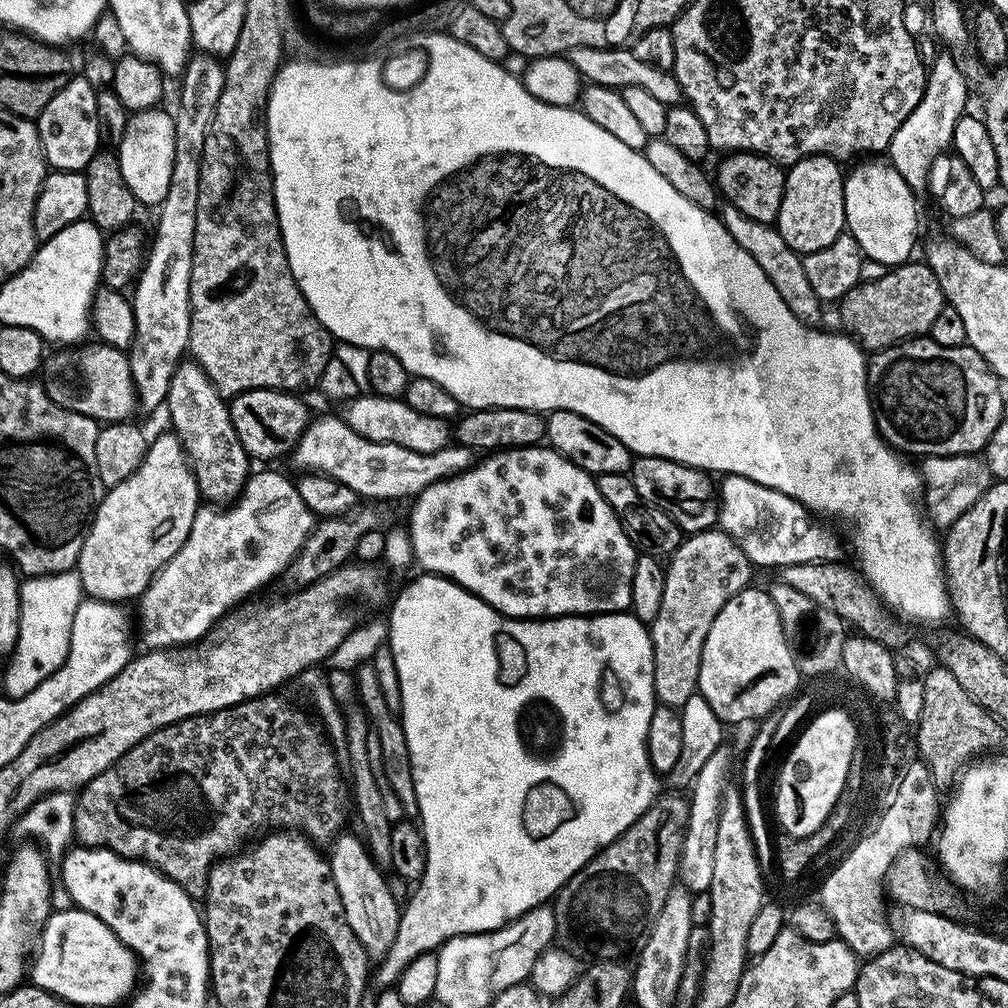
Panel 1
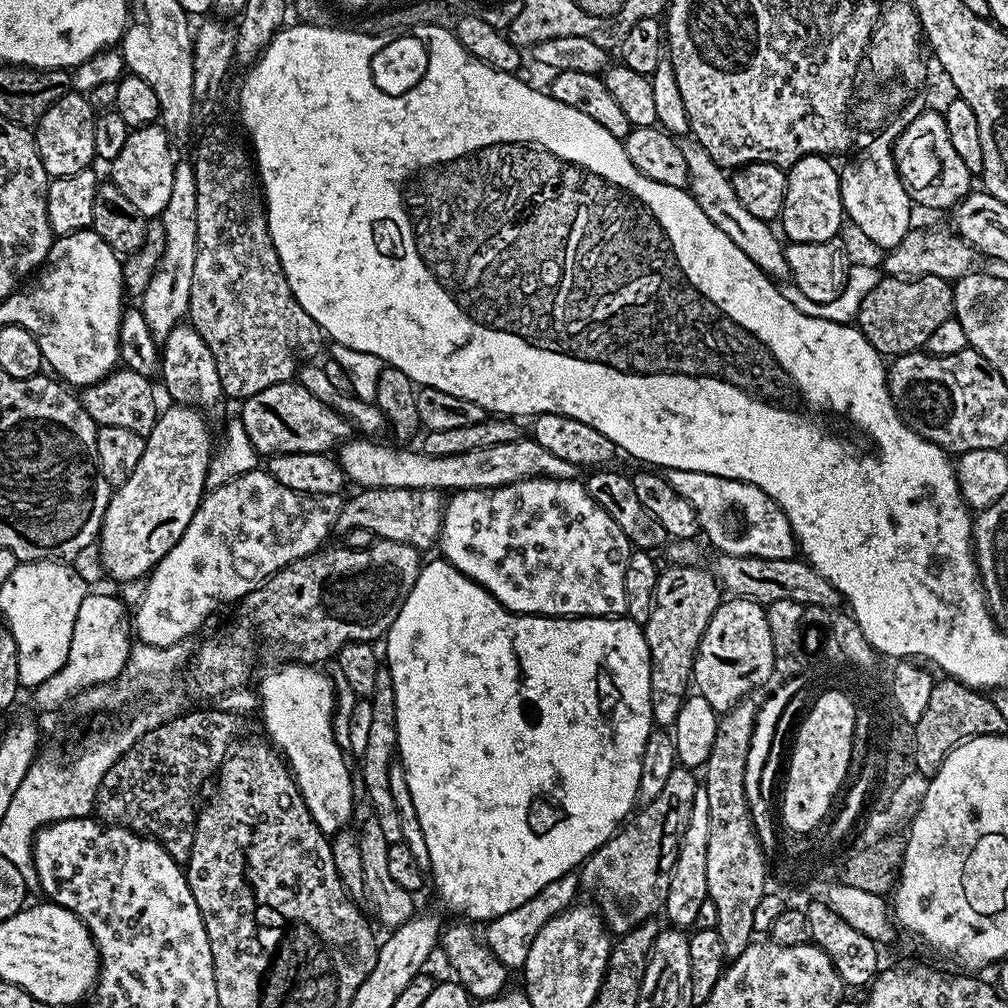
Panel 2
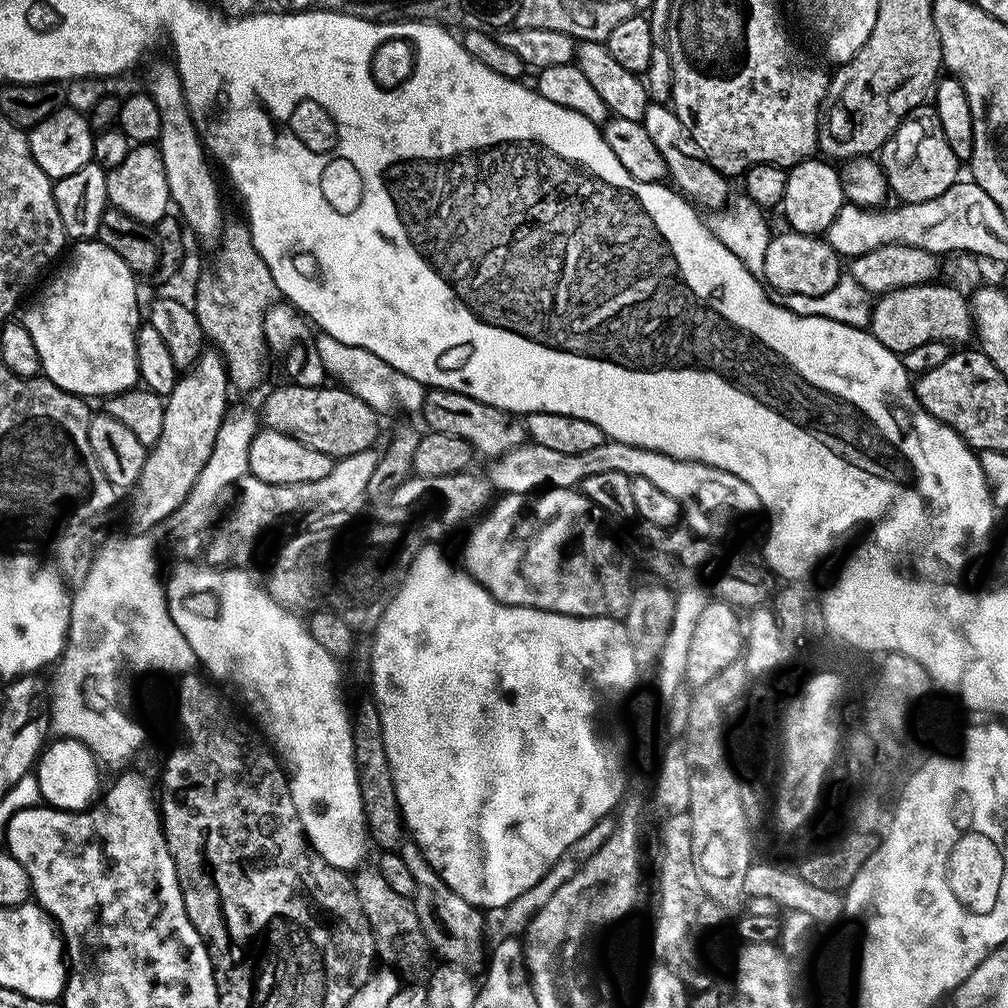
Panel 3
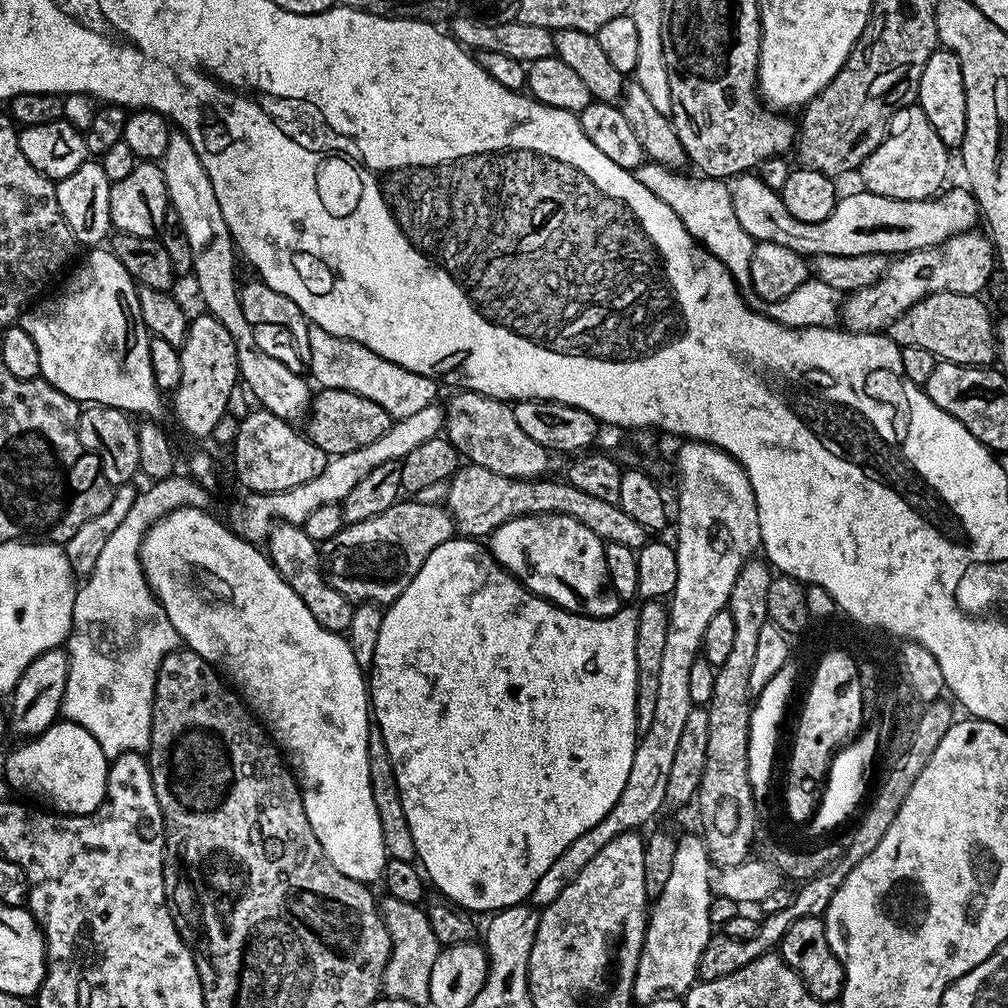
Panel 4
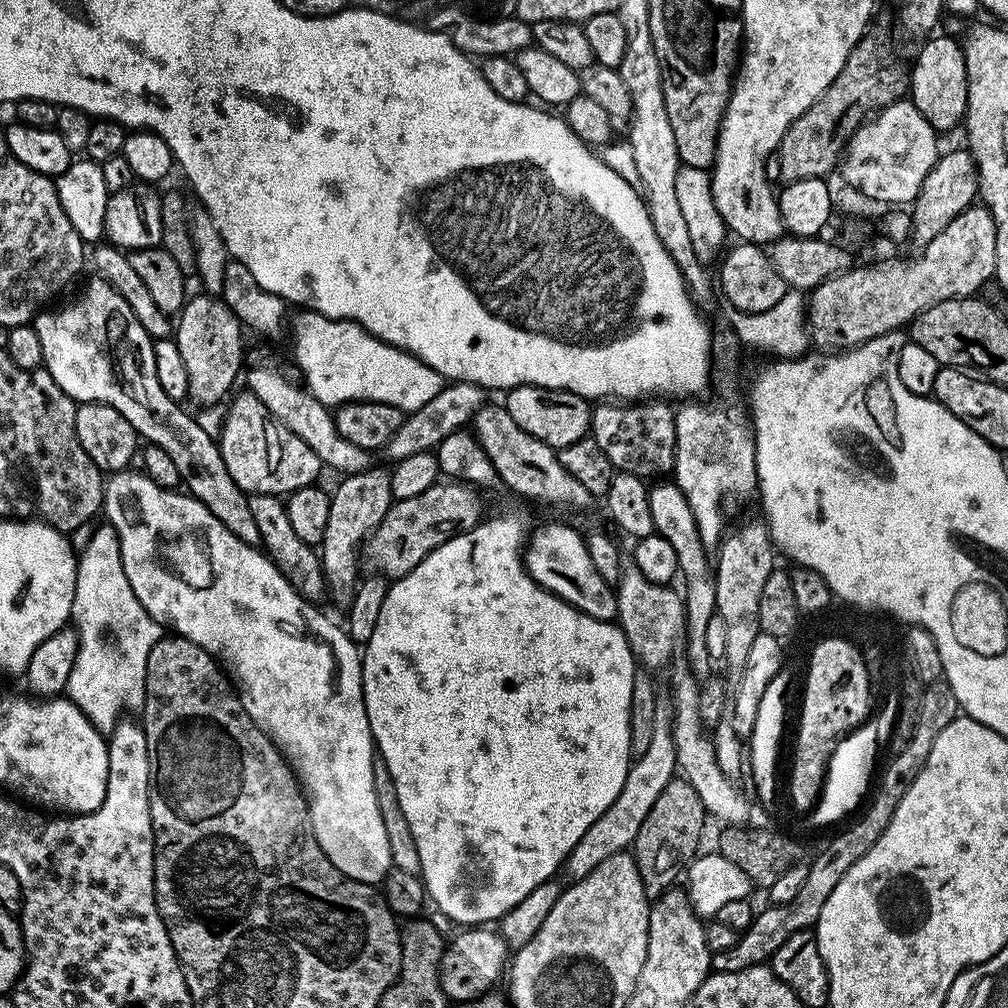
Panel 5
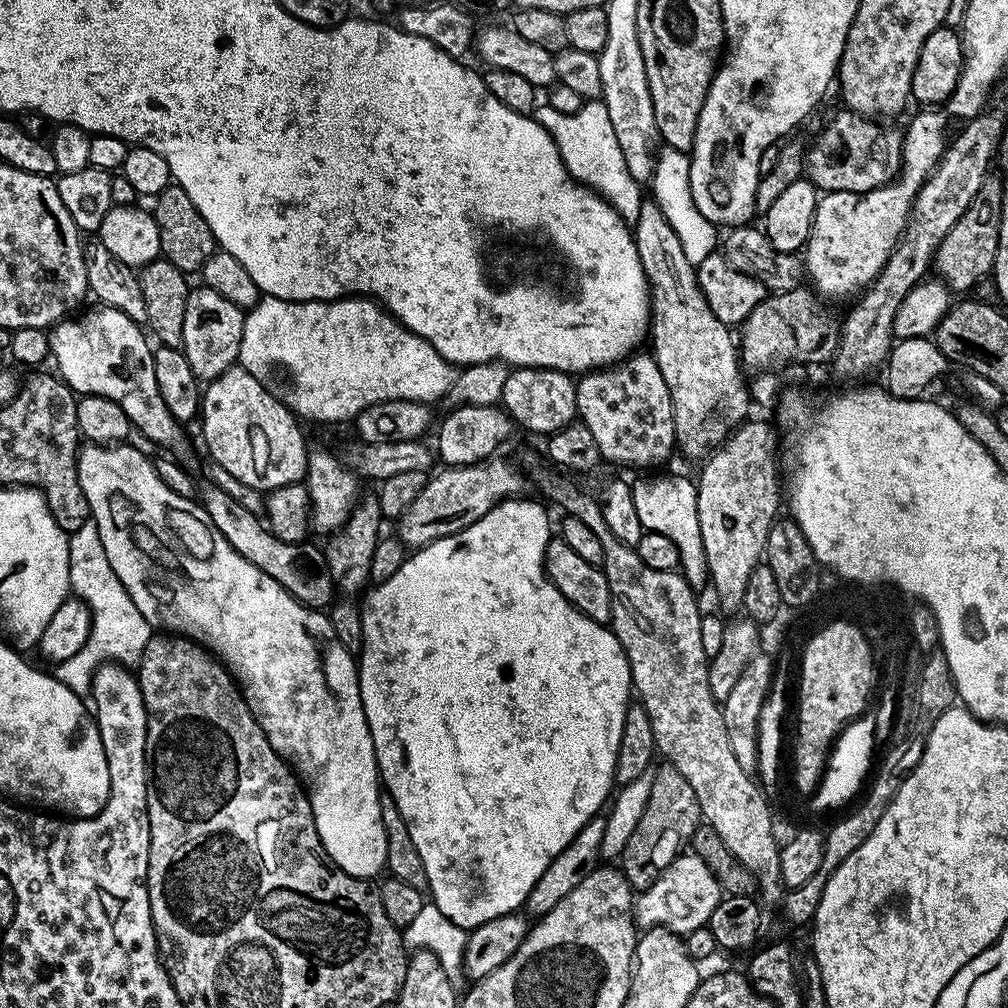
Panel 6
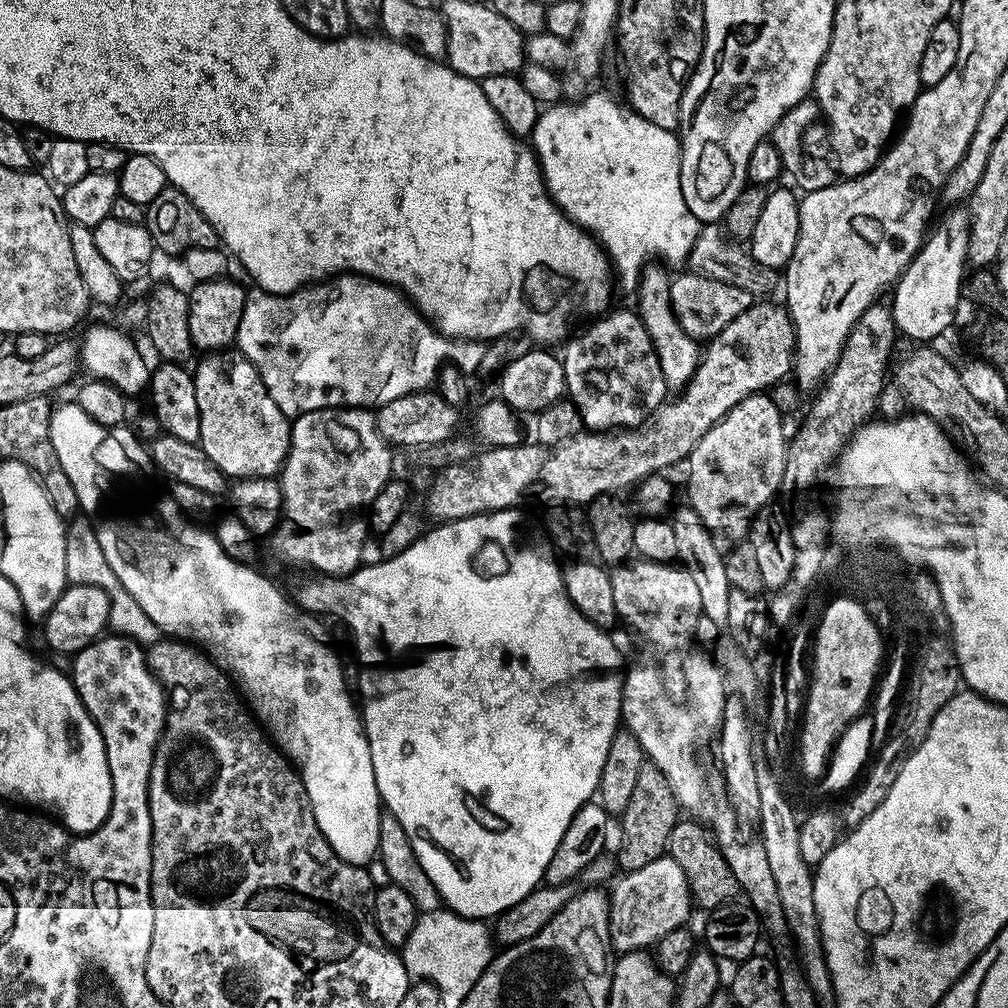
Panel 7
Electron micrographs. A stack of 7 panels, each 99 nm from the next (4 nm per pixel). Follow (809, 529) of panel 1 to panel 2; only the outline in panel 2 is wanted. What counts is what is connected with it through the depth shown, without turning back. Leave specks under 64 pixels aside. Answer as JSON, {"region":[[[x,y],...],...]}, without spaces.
{"region":[[[671,470],[666,479],[682,498],[686,498],[686,502],[690,502],[690,506],[694,506],[699,531],[708,535],[717,553],[783,560],[791,560],[797,555],[798,541],[786,514],[758,486],[702,474],[698,470]]]}

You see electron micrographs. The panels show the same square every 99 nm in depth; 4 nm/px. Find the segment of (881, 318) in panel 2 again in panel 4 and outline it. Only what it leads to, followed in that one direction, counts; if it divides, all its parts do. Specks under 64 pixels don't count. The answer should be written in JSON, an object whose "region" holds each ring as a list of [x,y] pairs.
{"region":[[[949,292],[930,294],[922,298],[922,302],[914,302],[914,306],[910,306],[910,310],[902,314],[902,318],[898,318],[887,328],[887,339],[893,340],[900,349],[917,347],[918,350],[928,350],[940,362],[995,365],[998,360],[996,324],[992,320],[993,313],[989,305],[980,299],[979,295],[967,296]]]}

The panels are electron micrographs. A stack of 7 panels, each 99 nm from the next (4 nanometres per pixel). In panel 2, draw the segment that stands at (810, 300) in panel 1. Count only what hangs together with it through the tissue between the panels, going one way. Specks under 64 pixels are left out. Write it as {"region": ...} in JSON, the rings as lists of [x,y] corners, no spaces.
{"region":[[[695,142],[689,144],[683,147],[689,175],[687,191],[692,193],[698,206],[702,206],[702,214],[706,214],[706,218],[710,218],[710,222],[714,222],[714,226],[718,226],[718,230],[722,230],[722,234],[726,234],[726,238],[730,238],[730,242],[734,242],[734,246],[738,246],[738,250],[742,250],[742,254],[750,258],[750,262],[758,265],[760,271],[777,282],[783,281],[788,276],[788,263],[784,253],[785,245],[780,244],[781,237],[777,229],[767,220],[754,218],[754,214],[750,214],[750,210],[746,210],[742,202],[738,202],[738,194],[734,194],[731,177],[725,169],[717,166],[704,147]]]}

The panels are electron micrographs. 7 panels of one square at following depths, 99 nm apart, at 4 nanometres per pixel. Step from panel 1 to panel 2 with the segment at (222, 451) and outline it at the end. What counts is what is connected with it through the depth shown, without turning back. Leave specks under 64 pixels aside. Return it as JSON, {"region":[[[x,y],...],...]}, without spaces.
{"region":[[[188,322],[174,326],[174,330],[170,330],[162,341],[158,380],[164,383],[165,390],[173,396],[171,399],[175,403],[186,404],[190,408],[209,410],[224,396],[214,354],[210,354],[210,346],[206,346],[202,334],[198,334],[198,330],[194,330]]]}

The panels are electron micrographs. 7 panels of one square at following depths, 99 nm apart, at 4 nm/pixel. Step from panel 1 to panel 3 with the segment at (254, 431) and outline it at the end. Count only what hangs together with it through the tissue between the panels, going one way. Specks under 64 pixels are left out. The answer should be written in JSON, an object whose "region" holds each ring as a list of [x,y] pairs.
{"region":[[[284,382],[281,388],[276,388],[264,400],[264,412],[262,408],[262,424],[264,428],[274,430],[278,434],[286,434],[302,446],[310,446],[310,450],[322,450],[322,454],[333,457],[336,460],[346,458],[350,454],[367,452],[373,447],[372,443],[380,436],[381,417],[362,398],[350,394],[345,388],[339,386],[298,386],[291,382]]]}

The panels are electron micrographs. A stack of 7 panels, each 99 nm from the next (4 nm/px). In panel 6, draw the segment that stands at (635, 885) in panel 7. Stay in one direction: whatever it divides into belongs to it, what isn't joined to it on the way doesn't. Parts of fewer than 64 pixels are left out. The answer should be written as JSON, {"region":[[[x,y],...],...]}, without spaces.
{"region":[[[680,854],[657,878],[649,889],[639,893],[634,900],[634,919],[641,929],[669,928],[677,934],[687,934],[705,927],[714,908],[722,899],[718,878],[695,854]]]}

